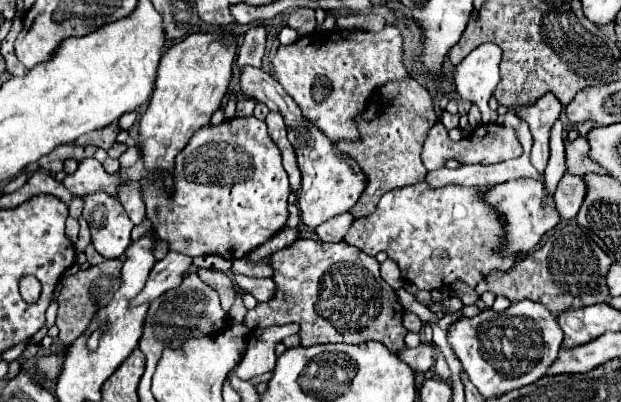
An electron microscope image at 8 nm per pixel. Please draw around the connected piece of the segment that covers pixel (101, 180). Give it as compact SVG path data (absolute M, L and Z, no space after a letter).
M85 158L79 162L79 168L75 174L67 176L63 180L65 188L69 188L73 194L89 194L103 190L111 196L117 196L117 190L121 188L121 174L109 174L101 162L95 158Z

